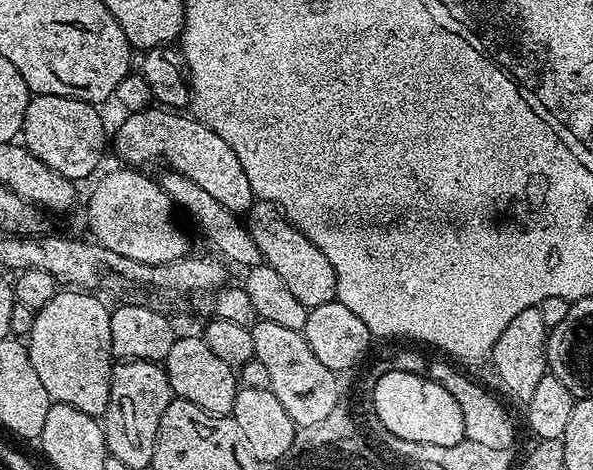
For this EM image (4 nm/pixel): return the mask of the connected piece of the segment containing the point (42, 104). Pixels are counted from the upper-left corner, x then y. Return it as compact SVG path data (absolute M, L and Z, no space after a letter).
M35 95L25 109L25 121L21 132L22 146L33 153L49 169L61 173L61 177L72 181L87 179L100 170L103 146L108 146L109 131L103 128L100 108L73 97L60 95Z

